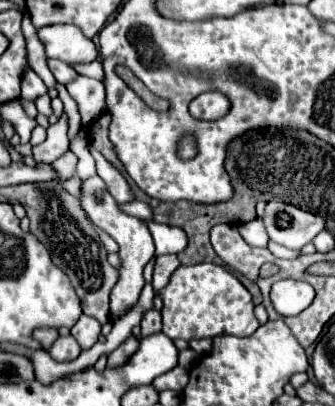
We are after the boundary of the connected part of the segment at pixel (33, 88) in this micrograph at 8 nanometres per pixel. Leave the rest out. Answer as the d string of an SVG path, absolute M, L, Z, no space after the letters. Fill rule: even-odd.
M28 66L27 70L23 74L23 80L21 81L21 95L20 99L35 101L37 96L41 96L41 94L46 94L48 89L39 80L39 76L31 70L31 67Z

